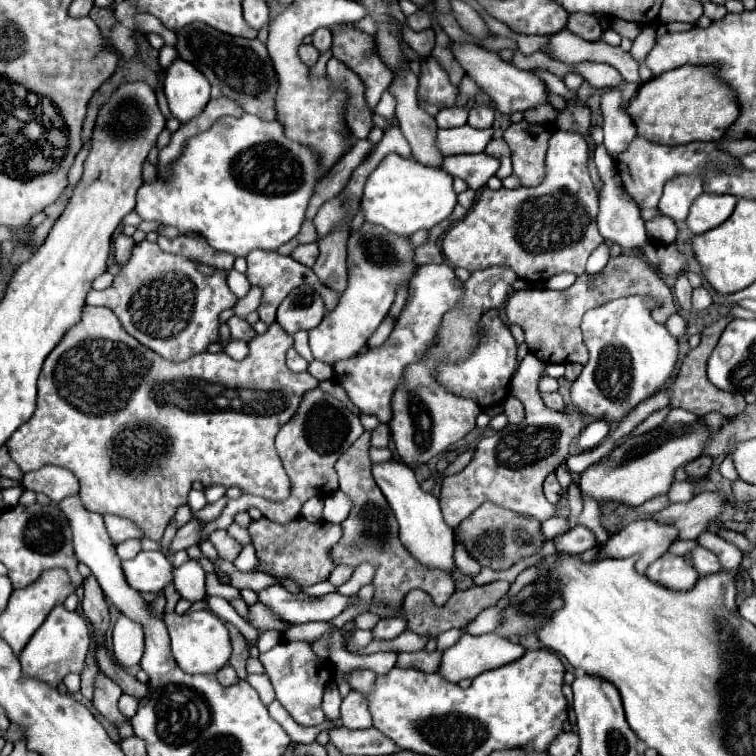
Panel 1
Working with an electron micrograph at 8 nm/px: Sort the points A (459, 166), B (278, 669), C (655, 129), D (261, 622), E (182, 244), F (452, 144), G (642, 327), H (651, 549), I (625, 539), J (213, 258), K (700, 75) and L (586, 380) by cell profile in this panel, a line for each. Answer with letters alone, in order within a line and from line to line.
A
B
C K
D
E J
F
G L
H I

